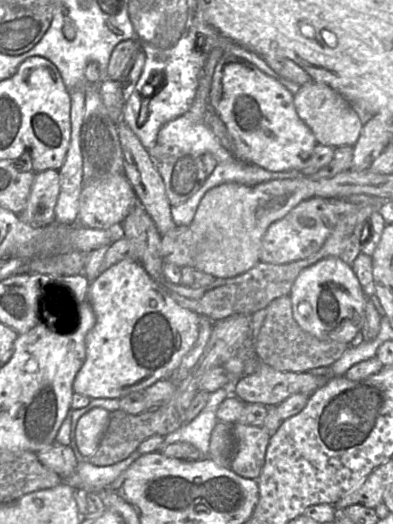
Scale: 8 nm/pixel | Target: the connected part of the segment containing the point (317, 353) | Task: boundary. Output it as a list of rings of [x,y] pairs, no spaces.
[[[290,294],[273,300],[265,309],[266,316],[255,341],[255,353],[261,362],[278,371],[304,373],[315,368],[329,367],[351,347],[351,343],[321,340],[304,331],[293,317]]]

